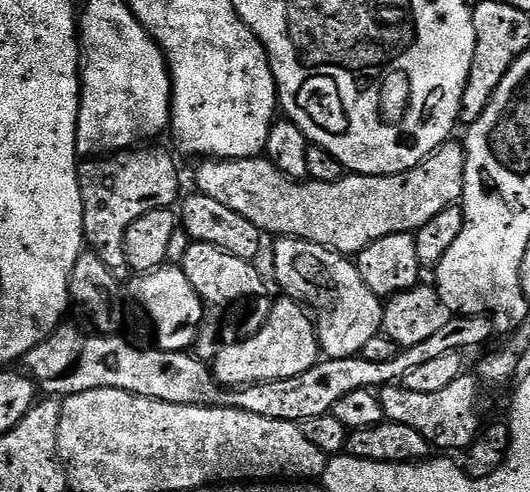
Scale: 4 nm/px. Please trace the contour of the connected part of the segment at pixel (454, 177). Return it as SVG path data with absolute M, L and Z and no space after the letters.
M446 141L434 149L419 165L394 175L354 175L345 173L341 179L330 183L302 181L284 175L268 158L251 159L214 159L206 158L197 167L196 190L202 195L211 197L227 205L227 209L235 209L241 217L247 217L251 225L255 225L266 236L306 239L308 243L323 245L340 255L355 257L367 245L371 245L379 237L387 237L391 233L415 233L435 213L443 213L443 209L454 206L455 199L449 195L437 195L445 187L445 183L460 184L465 178L465 148L460 142Z

